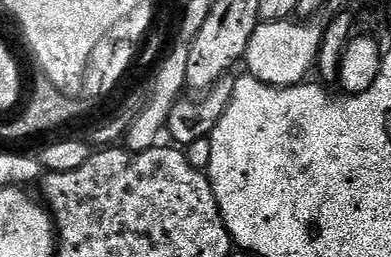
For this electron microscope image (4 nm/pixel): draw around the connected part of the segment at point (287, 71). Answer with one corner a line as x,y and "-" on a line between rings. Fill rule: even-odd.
286,19
260,22
258,29
253,33
253,37
249,37
249,49
245,56
246,74
252,75
253,78
261,80
262,83
268,83
274,87
295,87
310,76
307,75
310,71
312,74
319,58
319,46
323,40
323,27
320,24
311,23
315,21
295,22

